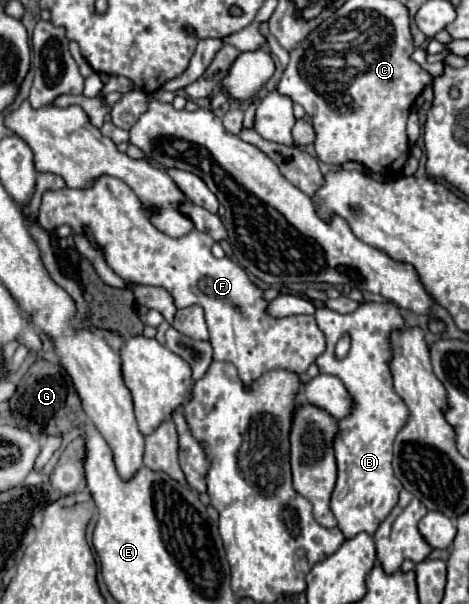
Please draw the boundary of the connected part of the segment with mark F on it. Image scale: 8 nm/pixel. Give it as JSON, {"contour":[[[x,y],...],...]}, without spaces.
{"contour":[[[109,175],[99,177],[91,189],[59,189],[59,191],[47,191],[43,195],[43,203],[39,209],[39,225],[47,231],[55,231],[63,223],[73,227],[73,233],[91,231],[95,241],[101,249],[105,249],[105,261],[107,265],[125,281],[137,283],[137,285],[157,285],[165,287],[173,299],[175,305],[181,307],[181,303],[197,303],[205,311],[205,321],[209,327],[209,341],[213,345],[213,359],[217,361],[231,361],[243,385],[249,389],[255,379],[259,379],[265,371],[285,369],[293,371],[295,375],[303,377],[307,373],[307,367],[323,353],[325,349],[325,337],[321,329],[317,327],[317,321],[313,315],[289,315],[289,317],[273,317],[269,315],[269,301],[263,299],[263,289],[259,289],[247,275],[247,271],[237,265],[235,261],[223,257],[217,259],[211,255],[213,239],[205,233],[191,231],[185,237],[173,239],[161,231],[157,231],[147,217],[147,211],[141,207],[141,201],[137,195],[121,181]]]}

